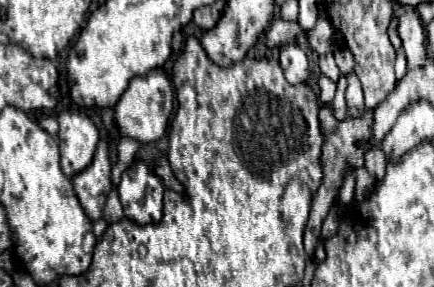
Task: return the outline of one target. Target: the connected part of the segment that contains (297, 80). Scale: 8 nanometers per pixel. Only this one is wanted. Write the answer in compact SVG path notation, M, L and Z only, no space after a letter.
M288 44L280 48L280 66L290 84L306 84L310 80L310 68L306 52L296 44Z

